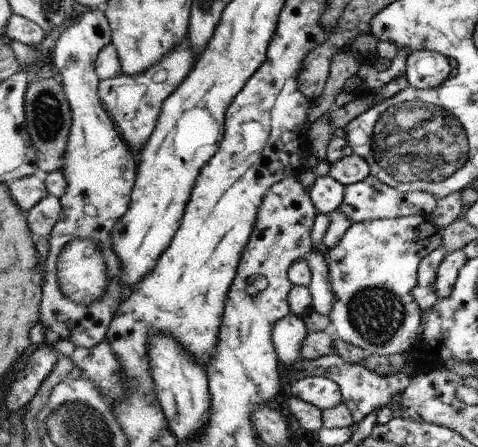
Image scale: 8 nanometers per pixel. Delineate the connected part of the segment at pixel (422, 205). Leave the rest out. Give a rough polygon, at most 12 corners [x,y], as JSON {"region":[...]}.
{"region":[[368,174],[346,186],[352,223],[434,212],[437,198]]}

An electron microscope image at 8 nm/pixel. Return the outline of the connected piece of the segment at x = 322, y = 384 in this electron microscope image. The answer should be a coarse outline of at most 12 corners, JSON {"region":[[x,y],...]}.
{"region":[[308,376],[289,383],[322,412],[342,403],[335,380]]}

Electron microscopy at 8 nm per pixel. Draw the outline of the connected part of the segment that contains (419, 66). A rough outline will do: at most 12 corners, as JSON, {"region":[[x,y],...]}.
{"region":[[411,52],[406,80],[417,89],[450,76],[447,54]]}

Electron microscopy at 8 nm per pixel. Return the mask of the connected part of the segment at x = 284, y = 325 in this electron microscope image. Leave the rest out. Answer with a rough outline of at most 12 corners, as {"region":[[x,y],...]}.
{"region":[[290,313],[274,324],[280,364],[296,363],[307,335],[305,321]]}

